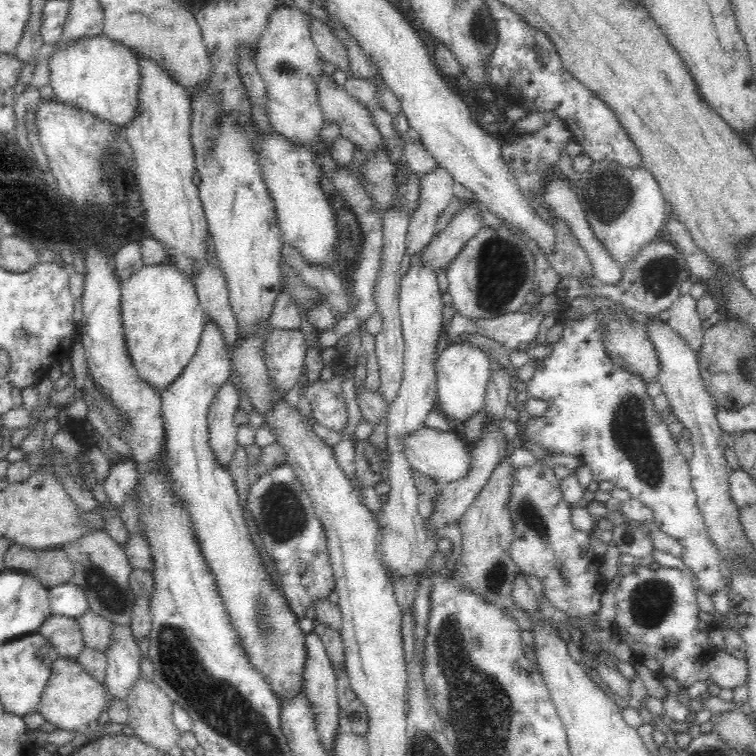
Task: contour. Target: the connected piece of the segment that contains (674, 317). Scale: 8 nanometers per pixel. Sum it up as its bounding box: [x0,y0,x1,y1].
[668,294,705,354]

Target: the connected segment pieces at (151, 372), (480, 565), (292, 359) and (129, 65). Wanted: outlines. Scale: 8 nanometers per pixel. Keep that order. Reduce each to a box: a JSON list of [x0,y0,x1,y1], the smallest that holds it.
[[120,264,206,392],[451,456,532,631],[263,328,307,392],[47,34,140,129]]

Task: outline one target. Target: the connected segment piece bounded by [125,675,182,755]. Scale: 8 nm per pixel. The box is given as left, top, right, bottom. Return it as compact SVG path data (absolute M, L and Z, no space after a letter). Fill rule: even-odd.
M141 675L136 684L132 686L132 692L128 692L125 698L128 705L129 717L127 724L134 729L134 734L144 743L164 752L168 752L177 746L181 739L181 732L173 723L172 708L173 702L153 681L145 680Z

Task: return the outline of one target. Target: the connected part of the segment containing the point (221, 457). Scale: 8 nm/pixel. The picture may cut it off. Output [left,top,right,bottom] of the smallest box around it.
[208,380,240,467]

